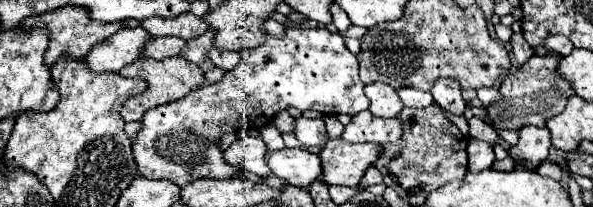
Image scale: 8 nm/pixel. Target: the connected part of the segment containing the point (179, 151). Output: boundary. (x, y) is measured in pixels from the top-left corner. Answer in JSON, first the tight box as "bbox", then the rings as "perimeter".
{"bbox":[132,27,368,187],"perimeter":[[[288,27],[286,29],[286,35],[282,39],[274,37],[274,35],[268,35],[266,33],[266,41],[254,49],[244,49],[244,57],[242,61],[232,69],[232,71],[226,71],[224,77],[214,83],[214,85],[208,85],[208,87],[200,87],[192,93],[188,93],[184,99],[180,101],[172,101],[168,105],[158,105],[154,109],[150,109],[144,119],[142,119],[142,131],[138,133],[138,137],[134,139],[134,145],[132,145],[132,151],[134,151],[134,159],[136,159],[136,165],[138,165],[138,171],[142,173],[142,177],[146,179],[168,179],[180,187],[184,187],[186,183],[190,181],[196,181],[196,179],[204,179],[204,177],[214,177],[214,179],[226,179],[226,177],[232,177],[234,173],[238,173],[240,169],[236,167],[230,167],[228,163],[224,163],[222,159],[222,151],[218,149],[218,141],[220,141],[220,133],[234,133],[234,131],[244,131],[244,129],[262,129],[264,125],[272,123],[272,117],[282,111],[282,109],[288,109],[288,107],[298,107],[300,111],[318,111],[322,115],[340,115],[340,113],[346,113],[346,115],[356,115],[364,109],[368,109],[368,97],[364,95],[364,83],[360,81],[358,77],[358,59],[356,55],[352,55],[344,43],[344,39],[338,35],[338,33],[330,33],[326,27],[314,27],[314,29],[302,29],[302,27]]]}

